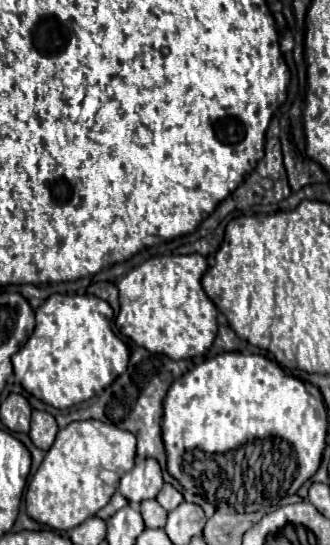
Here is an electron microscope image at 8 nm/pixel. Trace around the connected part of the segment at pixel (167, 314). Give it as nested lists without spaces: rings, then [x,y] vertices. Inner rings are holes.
[[[200,254],[154,256],[122,276],[118,280],[120,314],[116,318],[120,334],[172,360],[202,356],[212,346],[218,328],[218,310],[200,284],[206,268],[206,258]]]

